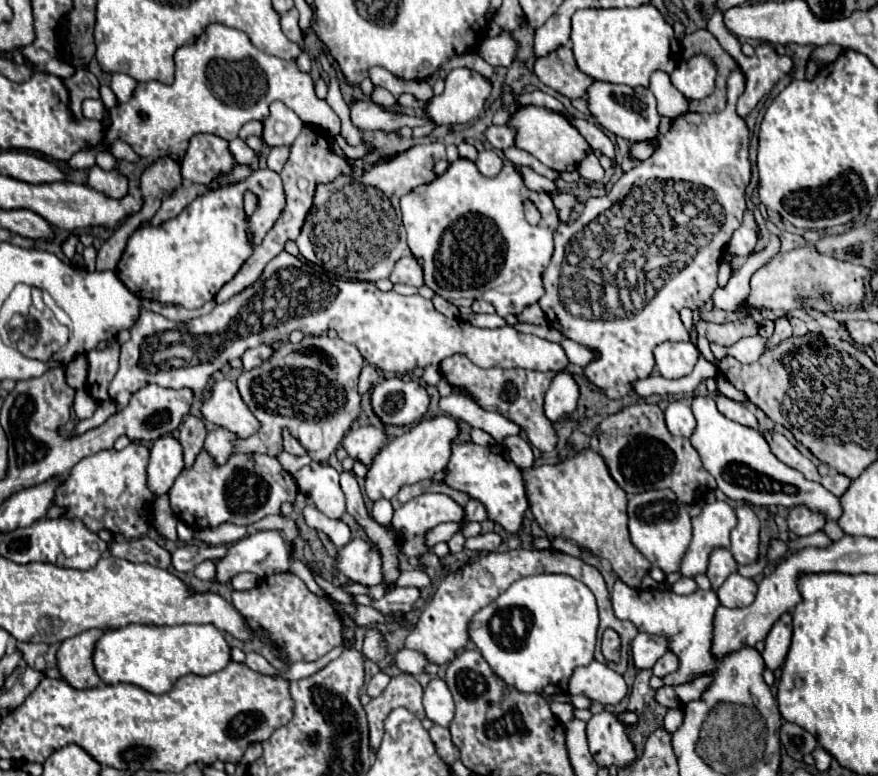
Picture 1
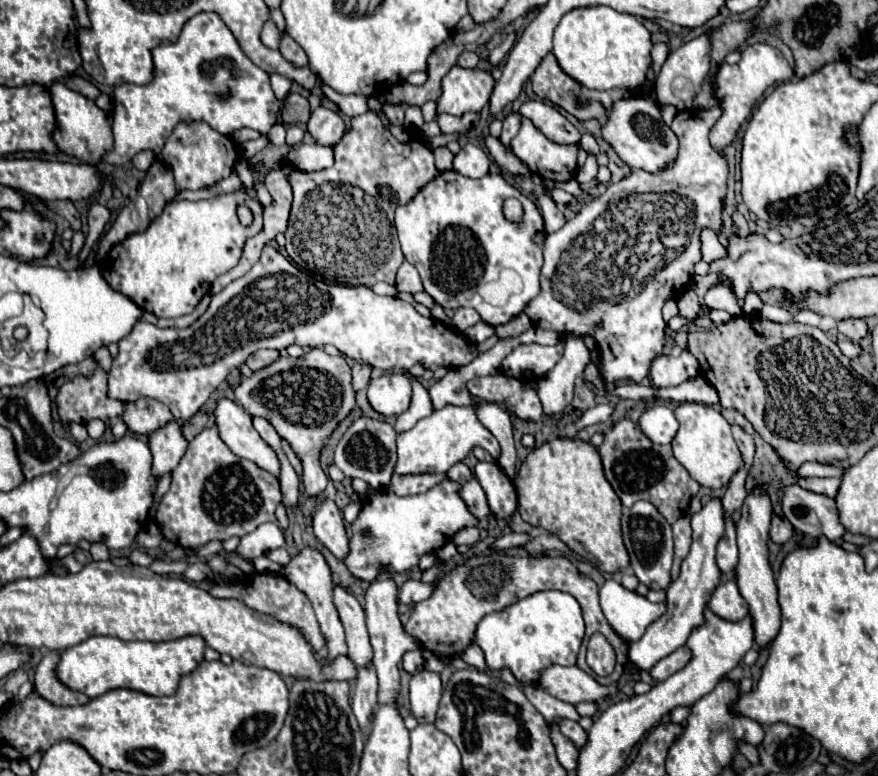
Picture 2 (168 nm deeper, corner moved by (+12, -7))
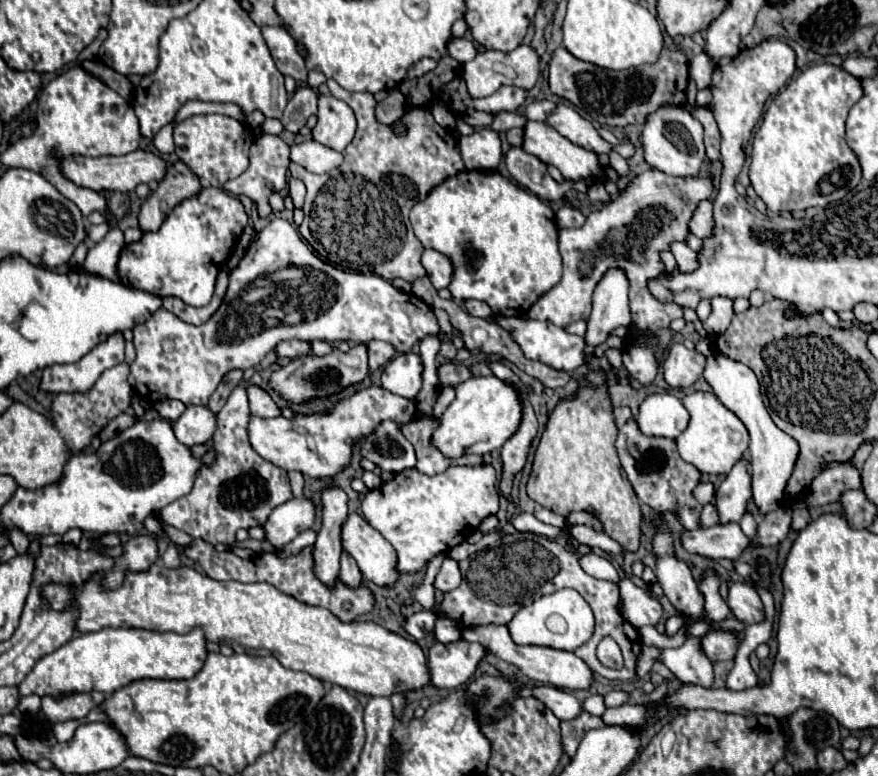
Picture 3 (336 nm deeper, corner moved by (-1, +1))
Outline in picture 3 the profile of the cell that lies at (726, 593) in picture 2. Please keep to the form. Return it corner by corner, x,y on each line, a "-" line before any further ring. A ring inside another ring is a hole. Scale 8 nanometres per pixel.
733,582
729,586
727,604
733,616
745,624
755,624
763,620
763,602
757,590
745,582

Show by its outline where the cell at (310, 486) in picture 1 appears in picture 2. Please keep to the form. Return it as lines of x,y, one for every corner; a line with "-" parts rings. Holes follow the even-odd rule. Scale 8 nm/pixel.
322,500
316,506
312,516
312,526
316,538
338,558
344,560
348,556
348,534
342,522
342,512
336,508
332,500

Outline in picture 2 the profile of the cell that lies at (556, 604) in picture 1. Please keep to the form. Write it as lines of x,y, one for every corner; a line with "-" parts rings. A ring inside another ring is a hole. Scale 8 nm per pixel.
544,590
484,616
476,628
474,642
484,650
490,670
500,672
508,666
522,684
534,684
540,672
552,664
576,664
582,636
584,620
576,598
560,590

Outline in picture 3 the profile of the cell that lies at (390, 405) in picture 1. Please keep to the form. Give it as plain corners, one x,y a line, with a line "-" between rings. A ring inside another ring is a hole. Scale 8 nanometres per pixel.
415,352
397,354
385,368
383,368
383,388
391,394
403,396
407,400
415,400
421,390
421,358

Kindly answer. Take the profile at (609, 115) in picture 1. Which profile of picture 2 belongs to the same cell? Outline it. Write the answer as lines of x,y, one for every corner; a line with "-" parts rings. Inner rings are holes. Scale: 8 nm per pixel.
628,98
618,100
608,116
608,122
602,126
604,140
616,150
616,154
630,168
640,168
646,172
666,170
676,160
678,138
670,130
670,126
662,120
662,110
654,100
646,98

